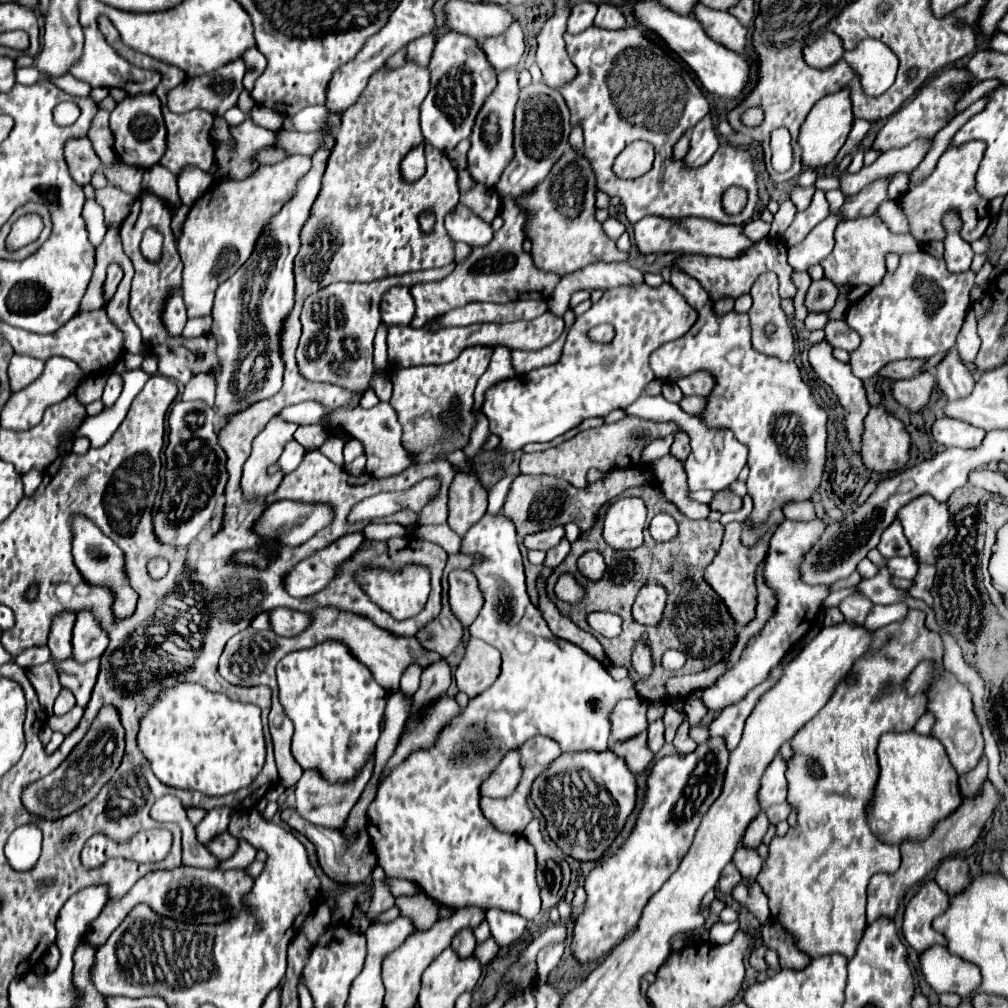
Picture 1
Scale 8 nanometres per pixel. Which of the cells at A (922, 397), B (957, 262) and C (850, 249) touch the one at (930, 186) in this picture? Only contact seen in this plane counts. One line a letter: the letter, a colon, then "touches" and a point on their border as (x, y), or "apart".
A: apart
B: touches (961, 224)
C: touches (915, 239)

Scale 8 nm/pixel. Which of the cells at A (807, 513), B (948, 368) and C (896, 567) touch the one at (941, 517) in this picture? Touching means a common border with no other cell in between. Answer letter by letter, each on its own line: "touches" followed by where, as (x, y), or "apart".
A: apart
B: apart
C: touches (915, 559)

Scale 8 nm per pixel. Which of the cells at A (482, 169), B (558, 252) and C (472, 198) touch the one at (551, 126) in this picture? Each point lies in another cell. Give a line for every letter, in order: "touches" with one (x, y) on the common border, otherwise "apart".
A: touches (505, 167)
B: touches (545, 176)
C: touches (498, 192)

